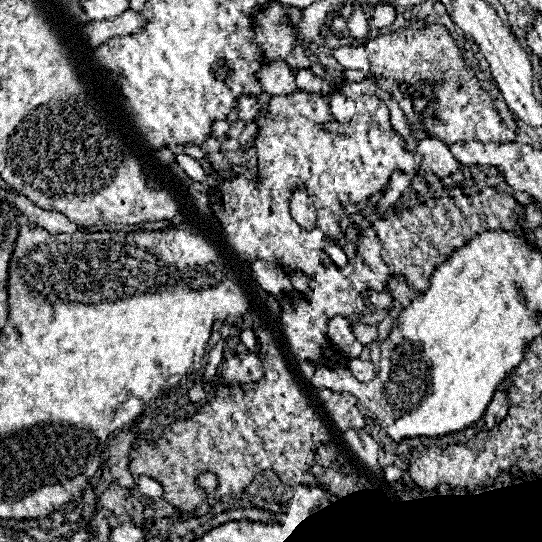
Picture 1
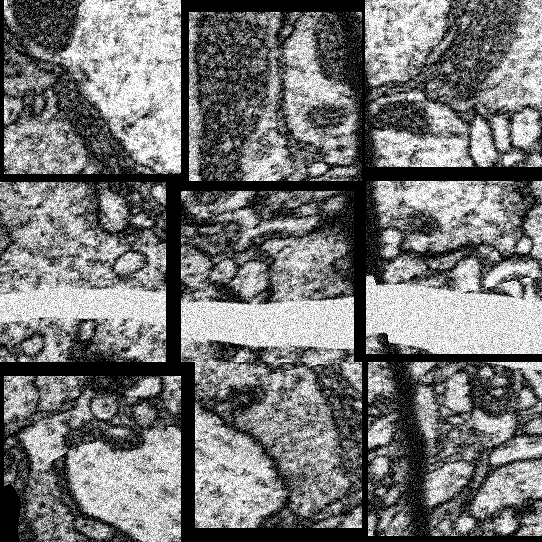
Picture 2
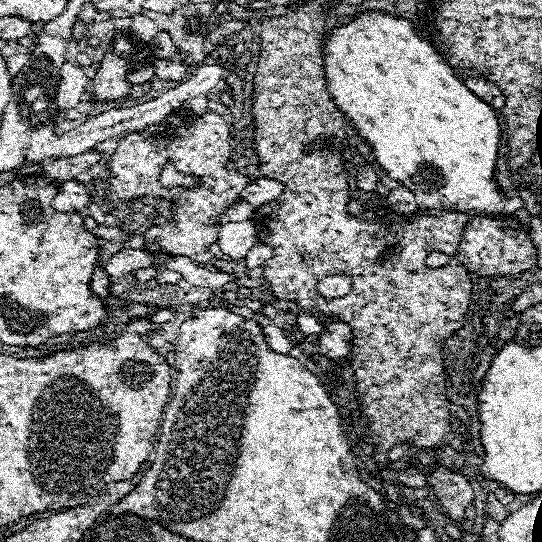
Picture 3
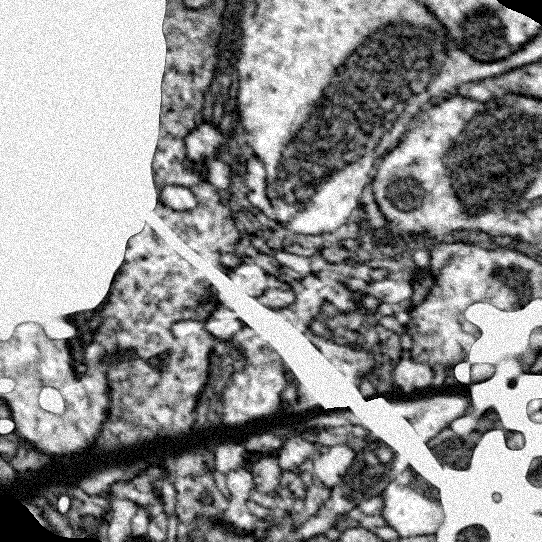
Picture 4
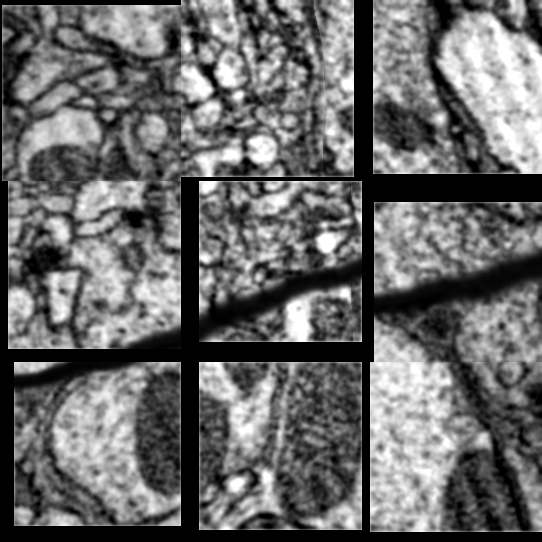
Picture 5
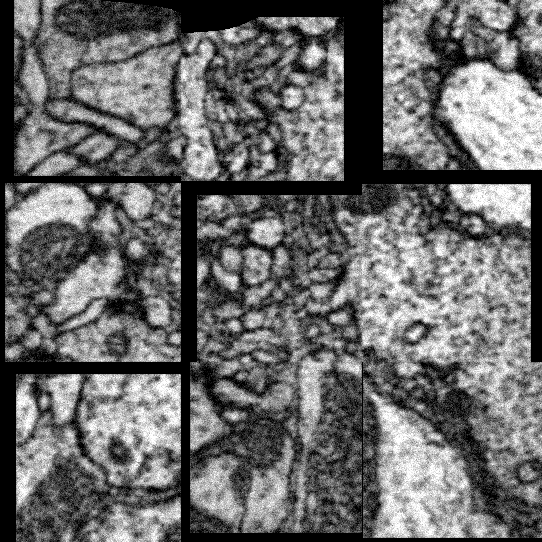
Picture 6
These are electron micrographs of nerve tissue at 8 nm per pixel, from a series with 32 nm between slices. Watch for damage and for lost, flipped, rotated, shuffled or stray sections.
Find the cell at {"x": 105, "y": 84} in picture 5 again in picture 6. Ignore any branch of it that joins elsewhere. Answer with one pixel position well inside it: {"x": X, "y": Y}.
{"x": 98, "y": 148}

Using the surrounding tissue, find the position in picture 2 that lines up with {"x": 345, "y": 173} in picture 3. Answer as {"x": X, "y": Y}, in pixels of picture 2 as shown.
{"x": 168, "y": 417}

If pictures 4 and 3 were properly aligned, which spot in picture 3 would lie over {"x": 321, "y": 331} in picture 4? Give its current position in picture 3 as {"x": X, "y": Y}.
{"x": 168, "y": 200}

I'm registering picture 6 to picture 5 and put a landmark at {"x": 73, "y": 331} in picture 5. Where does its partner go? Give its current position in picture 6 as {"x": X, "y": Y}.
{"x": 74, "y": 432}

